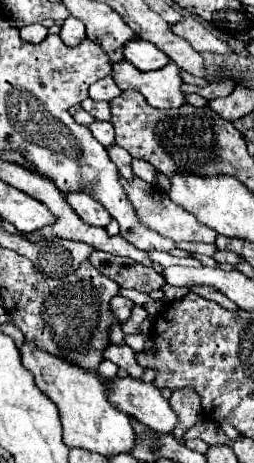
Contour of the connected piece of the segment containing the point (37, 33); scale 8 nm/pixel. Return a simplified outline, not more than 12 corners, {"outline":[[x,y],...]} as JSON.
{"outline":[[28,25],[20,29],[26,43],[44,41],[48,29],[44,25]]}

